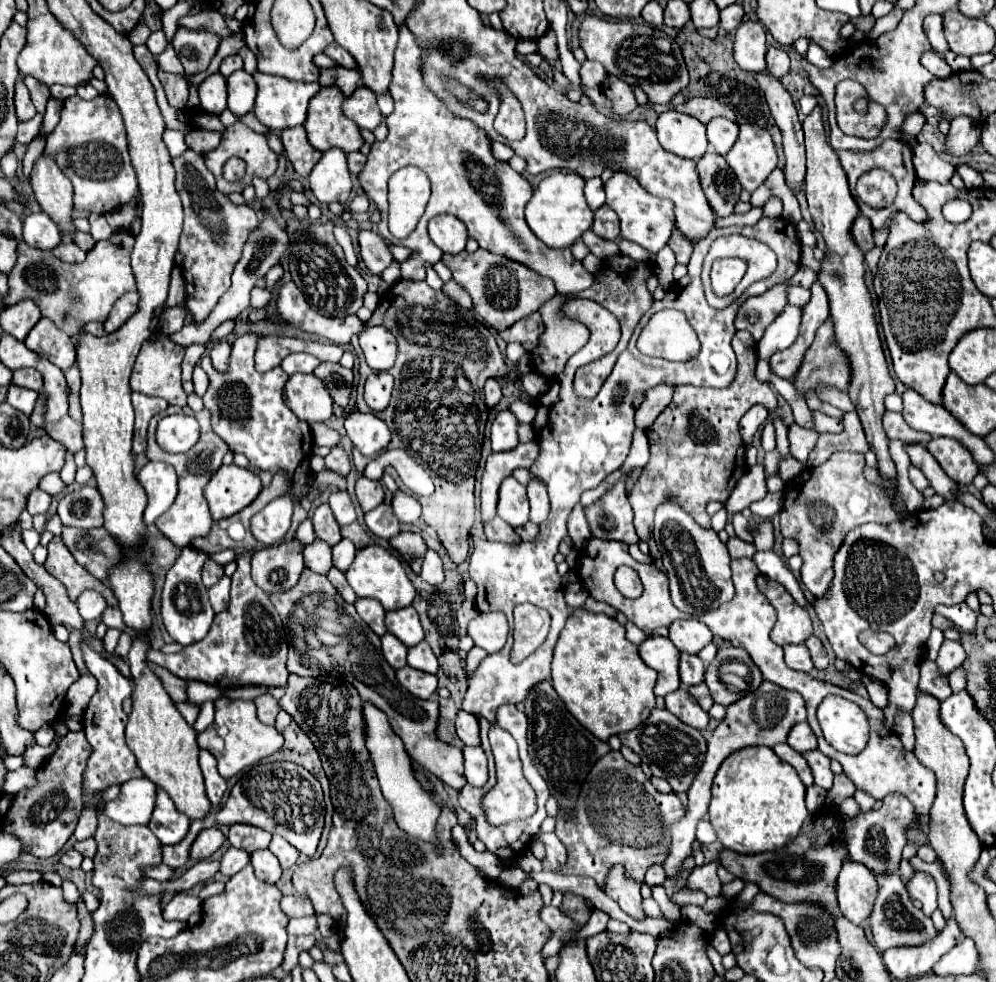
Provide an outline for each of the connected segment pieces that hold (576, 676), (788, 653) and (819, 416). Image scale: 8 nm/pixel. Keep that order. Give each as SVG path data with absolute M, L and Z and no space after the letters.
M584 608L572 612L554 648L552 686L566 704L566 708L572 712L572 716L586 730L590 730L596 738L606 742L612 734L628 732L644 724L644 720L652 712L650 706L654 706L654 692L652 692L654 684L656 684L656 672L642 662L642 658L638 656L638 646L628 642L626 630L622 624L618 624L616 618L610 618L606 614L594 614Z
M804 644L800 646L784 646L784 656L786 656L786 664L794 670L800 672L810 672L812 666L812 656L808 654L808 648Z
M814 410L812 412L812 430L818 432L818 434L824 434L824 432L842 432L842 420L838 418L832 418L824 412L818 412Z

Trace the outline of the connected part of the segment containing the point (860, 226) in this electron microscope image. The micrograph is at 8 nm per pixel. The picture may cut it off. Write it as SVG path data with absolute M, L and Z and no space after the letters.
M860 214L860 216L854 220L852 236L854 236L854 240L856 240L856 244L858 244L858 248L860 248L862 252L868 252L868 250L874 248L874 234L872 234L872 232L874 232L874 230L872 230L872 224L868 222L866 216Z

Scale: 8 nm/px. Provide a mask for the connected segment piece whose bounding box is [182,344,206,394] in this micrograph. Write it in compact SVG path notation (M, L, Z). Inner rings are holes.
M194 344L194 346L186 348L186 356L182 362L182 386L184 386L186 394L192 394L192 390L194 390L192 388L192 370L200 362L204 352L206 352L206 348L202 344Z

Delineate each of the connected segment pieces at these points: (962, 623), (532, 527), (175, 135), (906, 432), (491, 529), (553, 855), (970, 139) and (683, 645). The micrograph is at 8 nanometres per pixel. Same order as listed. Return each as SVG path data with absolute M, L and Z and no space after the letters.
M938 604L934 608L934 614L946 616L958 630L962 630L966 634L976 632L976 614L966 604L958 604L958 606L942 606L942 604Z
M526 522L524 526L516 528L516 532L518 532L518 536L520 536L524 542L526 542L526 540L534 540L536 534L538 534L538 526L536 526L534 522Z
M166 130L166 132L164 132L164 144L168 146L168 152L170 152L172 156L180 156L180 154L186 150L184 134L178 132L178 130Z
M886 412L884 414L884 430L886 430L886 434L888 434L890 440L896 438L896 440L902 440L904 444L908 444L908 442L922 442L922 444L926 444L932 438L930 434L912 430L904 422L904 416L898 414L898 412Z
M494 518L492 522L488 522L484 526L484 534L488 540L492 542L504 542L504 544L520 544L520 538L516 536L514 528L508 526L502 518Z
M540 832L536 838L546 844L546 866L548 866L548 870L558 874L562 870L562 866L566 864L566 848L564 848L564 844L558 840L556 834Z
M954 118L946 136L946 152L952 156L966 156L980 140L980 126L972 118Z
M696 618L676 620L670 626L670 640L680 652L698 654L706 644L712 642L712 632L708 630L708 626L704 626Z

